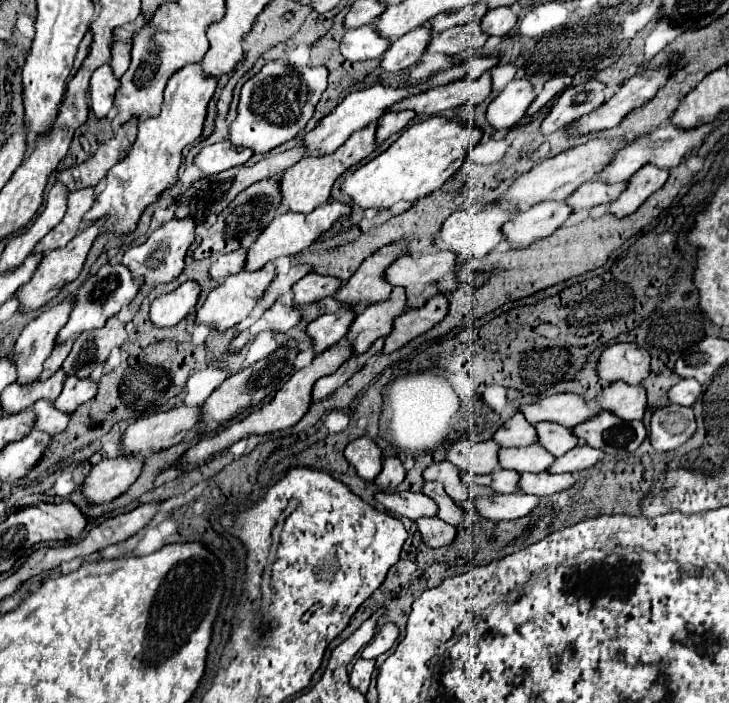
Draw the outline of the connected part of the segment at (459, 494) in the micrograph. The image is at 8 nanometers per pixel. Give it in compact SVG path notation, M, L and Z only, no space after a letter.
M448 461L430 465L430 467L424 471L424 479L426 479L426 481L438 481L438 483L442 483L444 489L446 489L446 493L448 493L456 503L466 503L466 501L470 501L474 495L476 495L476 497L494 495L492 487L484 487L484 485L472 487L472 485L464 483L462 471L460 471L456 465L448 463Z

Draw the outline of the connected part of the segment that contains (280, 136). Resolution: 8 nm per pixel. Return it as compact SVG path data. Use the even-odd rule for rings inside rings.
M278 61L266 63L258 75L248 79L240 91L238 115L230 125L230 141L254 153L268 153L276 145L294 139L308 123L320 95L326 89L324 67L290 67Z

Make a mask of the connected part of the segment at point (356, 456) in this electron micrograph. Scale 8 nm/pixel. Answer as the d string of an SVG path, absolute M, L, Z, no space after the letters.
M356 439L352 441L346 451L346 461L350 465L356 467L358 475L364 479L364 481L374 481L376 475L380 473L382 469L382 451L380 447L372 441L372 439Z

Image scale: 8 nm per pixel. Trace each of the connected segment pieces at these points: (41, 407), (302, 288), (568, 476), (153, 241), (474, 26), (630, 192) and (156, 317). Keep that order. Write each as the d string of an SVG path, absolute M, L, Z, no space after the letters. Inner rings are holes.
M46 399L34 403L34 413L36 413L36 425L34 427L48 433L50 437L62 433L68 425L68 415L56 411L52 407L52 403L48 403Z
M308 273L292 287L294 303L308 305L308 303L322 301L322 299L334 295L340 285L342 283L336 277L324 277L324 275L318 275L318 273Z
M548 471L542 473L524 473L520 477L520 491L530 493L530 495L552 495L558 491L564 491L576 483L574 473L562 473L562 475L552 475Z
M172 219L172 221L168 221L166 225L158 227L148 237L146 243L142 243L138 247L130 247L124 253L124 265L128 267L132 277L136 277L142 283L152 285L152 287L174 281L182 273L182 269L184 269L184 255L186 255L190 243L196 237L194 229L196 229L196 225L194 225L192 219Z
M466 23L452 27L436 37L430 39L426 53L444 53L444 55L458 55L466 49L480 49L486 43L484 31L480 31L480 23Z
M652 163L644 165L636 175L630 177L628 187L622 195L610 205L610 213L616 217L624 217L634 213L652 193L656 193L668 179L668 169L660 169Z
M194 281L182 283L176 291L158 297L150 307L150 321L154 327L174 327L182 321L190 309L194 309L200 295L200 287Z

